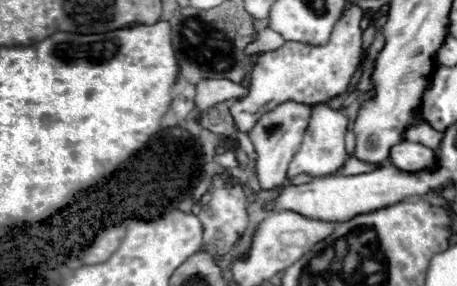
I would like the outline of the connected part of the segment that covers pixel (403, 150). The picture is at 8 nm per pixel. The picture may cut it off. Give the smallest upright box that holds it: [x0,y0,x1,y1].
[388,141,436,171]

